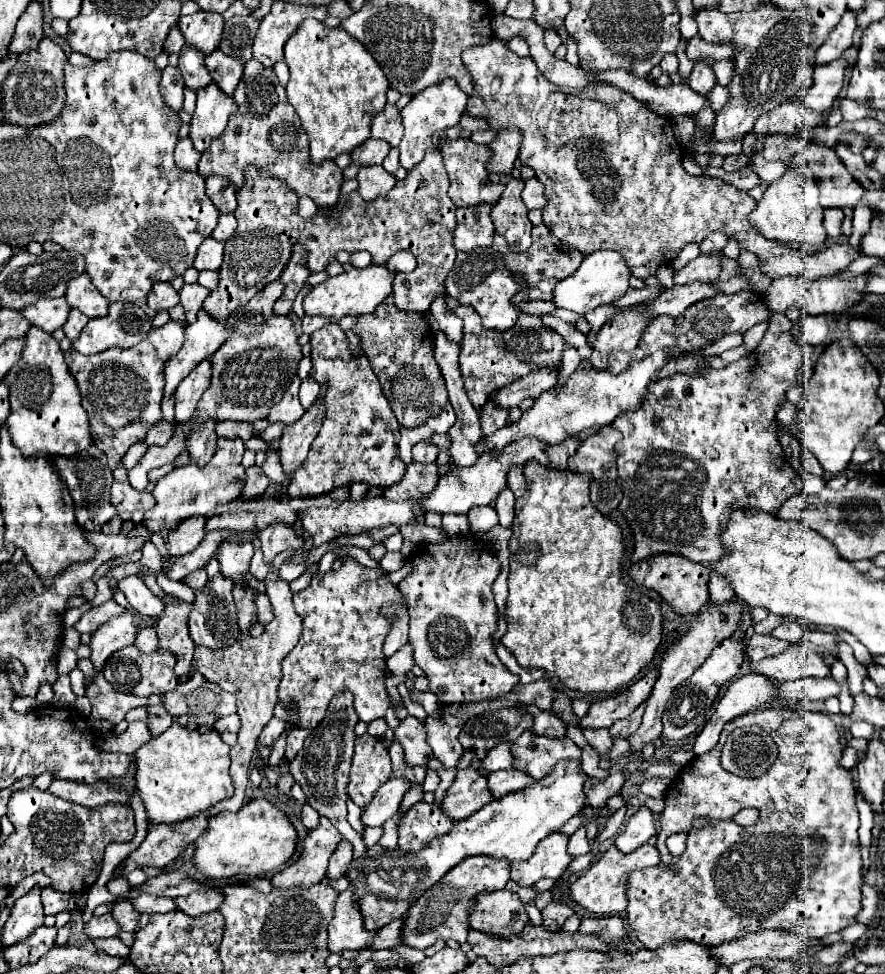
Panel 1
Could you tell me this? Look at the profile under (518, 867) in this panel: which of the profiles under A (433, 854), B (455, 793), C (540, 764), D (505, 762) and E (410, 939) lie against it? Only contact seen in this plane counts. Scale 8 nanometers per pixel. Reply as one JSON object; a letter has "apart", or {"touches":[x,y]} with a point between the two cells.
{"A":{"touches":[535,850]},"B":"apart","C":"apart","D":"apart","E":{"touches":[509,870]}}

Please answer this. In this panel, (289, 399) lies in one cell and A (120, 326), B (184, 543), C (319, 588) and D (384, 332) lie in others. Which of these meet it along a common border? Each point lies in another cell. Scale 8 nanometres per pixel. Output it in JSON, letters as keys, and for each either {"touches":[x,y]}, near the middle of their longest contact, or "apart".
{"A":"apart","B":"apart","C":"apart","D":"apart"}

